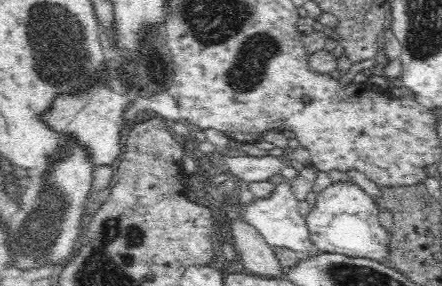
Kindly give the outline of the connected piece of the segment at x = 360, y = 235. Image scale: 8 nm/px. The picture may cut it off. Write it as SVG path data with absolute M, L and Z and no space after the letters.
M352 181L332 183L320 190L314 207L304 219L304 226L308 227L308 238L315 253L338 253L381 263L390 260L389 231L385 230L384 223L378 222L378 210L372 197Z

